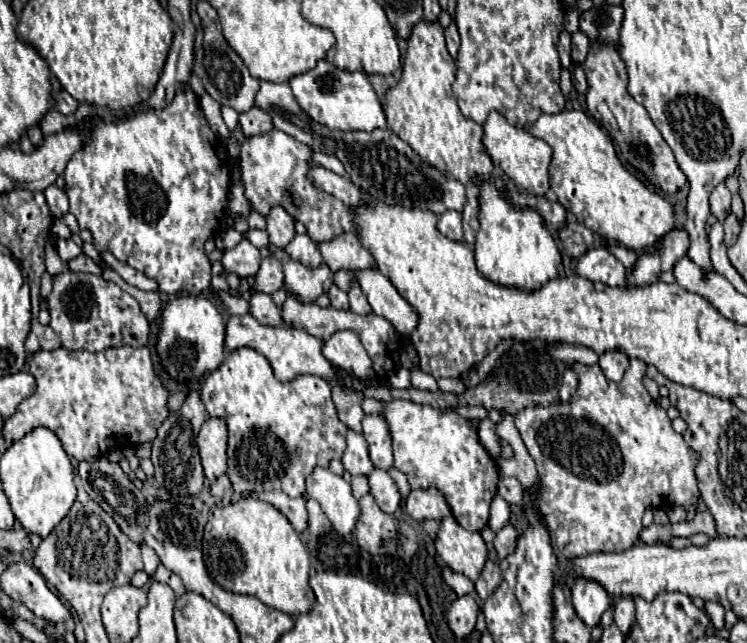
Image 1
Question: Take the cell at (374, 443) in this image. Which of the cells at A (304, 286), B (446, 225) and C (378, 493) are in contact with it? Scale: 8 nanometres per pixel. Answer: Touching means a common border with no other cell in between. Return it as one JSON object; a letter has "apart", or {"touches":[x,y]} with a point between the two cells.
{"A":"apart","B":"apart","C":{"touches":[381,469]}}

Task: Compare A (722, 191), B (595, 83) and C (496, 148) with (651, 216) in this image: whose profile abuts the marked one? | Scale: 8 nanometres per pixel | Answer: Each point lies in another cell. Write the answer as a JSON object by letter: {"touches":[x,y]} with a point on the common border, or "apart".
{"A":"apart","B":{"touches":[606,133]},"C":{"touches":[552,155]}}

